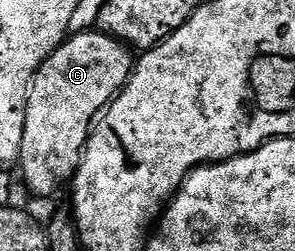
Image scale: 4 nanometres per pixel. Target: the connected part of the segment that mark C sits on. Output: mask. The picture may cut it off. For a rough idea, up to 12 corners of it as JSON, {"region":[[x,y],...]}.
{"region":[[104,32],[64,40],[31,82],[17,168],[32,197],[70,185],[131,77]]}

